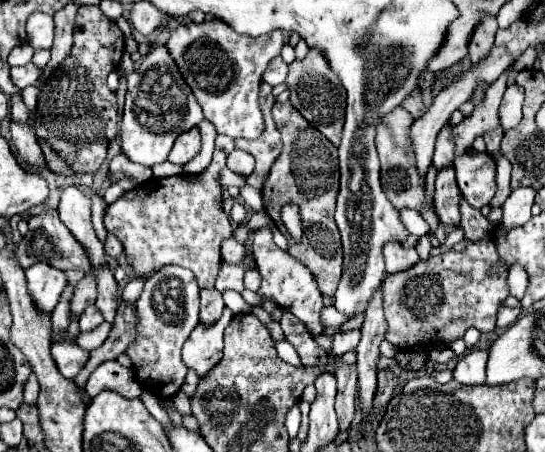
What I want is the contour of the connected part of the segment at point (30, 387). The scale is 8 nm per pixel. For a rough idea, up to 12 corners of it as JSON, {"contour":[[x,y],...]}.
{"contour":[[31,373],[25,383],[25,403],[35,403],[39,393],[37,377]]}

